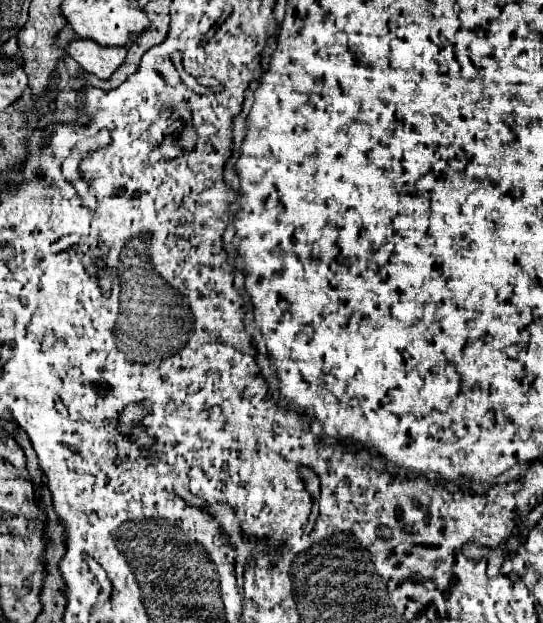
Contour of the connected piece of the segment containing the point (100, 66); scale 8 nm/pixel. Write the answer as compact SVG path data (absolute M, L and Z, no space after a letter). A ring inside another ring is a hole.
M73 39L69 43L69 55L99 79L109 79L125 61L125 53L125 47L101 47L91 39Z

